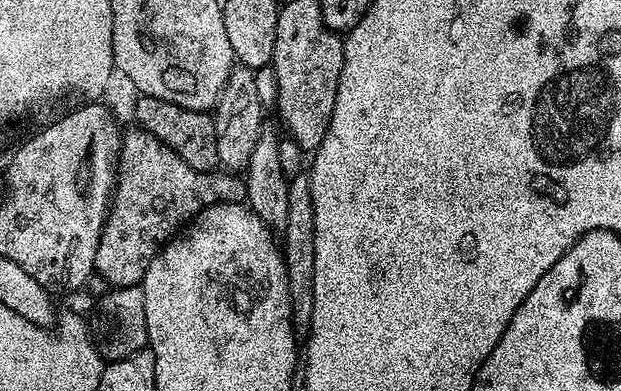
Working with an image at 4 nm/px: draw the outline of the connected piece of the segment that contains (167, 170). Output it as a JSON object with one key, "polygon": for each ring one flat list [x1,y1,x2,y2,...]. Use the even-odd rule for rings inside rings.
{"polygon":[[140,129,126,130,121,140,121,153,117,161,117,182,113,189,113,197,109,204,109,214,105,216,105,227,101,230,101,240,99,241,99,249,95,253,95,271,99,276,109,282,113,287,136,287,140,284,141,278,147,273,147,269,151,265,151,261,157,252,177,234,178,230,185,226,190,219,196,219,200,211,205,211,209,207,215,206,217,203,245,203,245,181,240,174,230,173,224,169,214,169,211,171,200,171,199,169,191,169,191,165,187,165,187,161,183,161,183,157,179,157,170,149,166,143,160,143,151,133]]}

